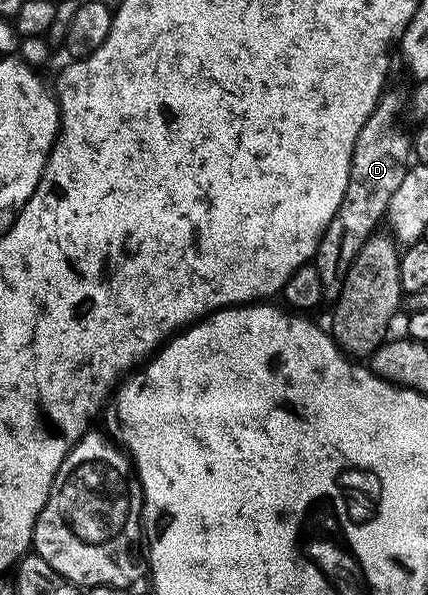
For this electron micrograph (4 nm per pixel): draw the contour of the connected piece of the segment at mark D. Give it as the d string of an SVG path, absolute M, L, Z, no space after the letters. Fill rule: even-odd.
M382 94L377 108L371 117L359 129L359 137L355 141L355 149L349 166L347 193L343 193L343 201L339 209L335 209L335 217L331 217L331 225L323 233L317 246L315 266L322 282L324 298L336 299L349 266L356 255L363 249L364 243L375 235L377 226L382 226L388 216L391 197L395 197L395 189L403 182L403 177L411 166L411 139L397 131L397 113L401 109L401 99L397 95Z

